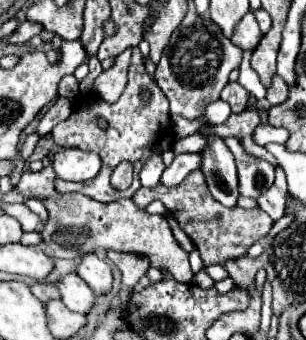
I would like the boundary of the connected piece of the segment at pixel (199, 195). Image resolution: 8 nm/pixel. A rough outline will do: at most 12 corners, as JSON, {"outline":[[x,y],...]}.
{"outline":[[200,169],[178,187],[140,187],[144,209],[168,207],[204,265],[236,259],[272,219],[260,207],[224,207]]}

